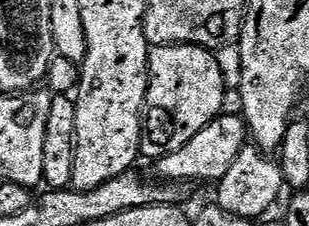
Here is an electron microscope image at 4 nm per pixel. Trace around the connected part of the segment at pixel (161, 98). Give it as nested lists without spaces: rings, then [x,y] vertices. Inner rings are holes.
[[[155,46],[149,51],[149,91],[145,97],[143,133],[141,135],[141,154],[156,160],[171,152],[179,152],[195,132],[203,132],[221,113],[223,96],[227,87],[223,72],[219,72],[217,55],[212,49],[203,46]]]

